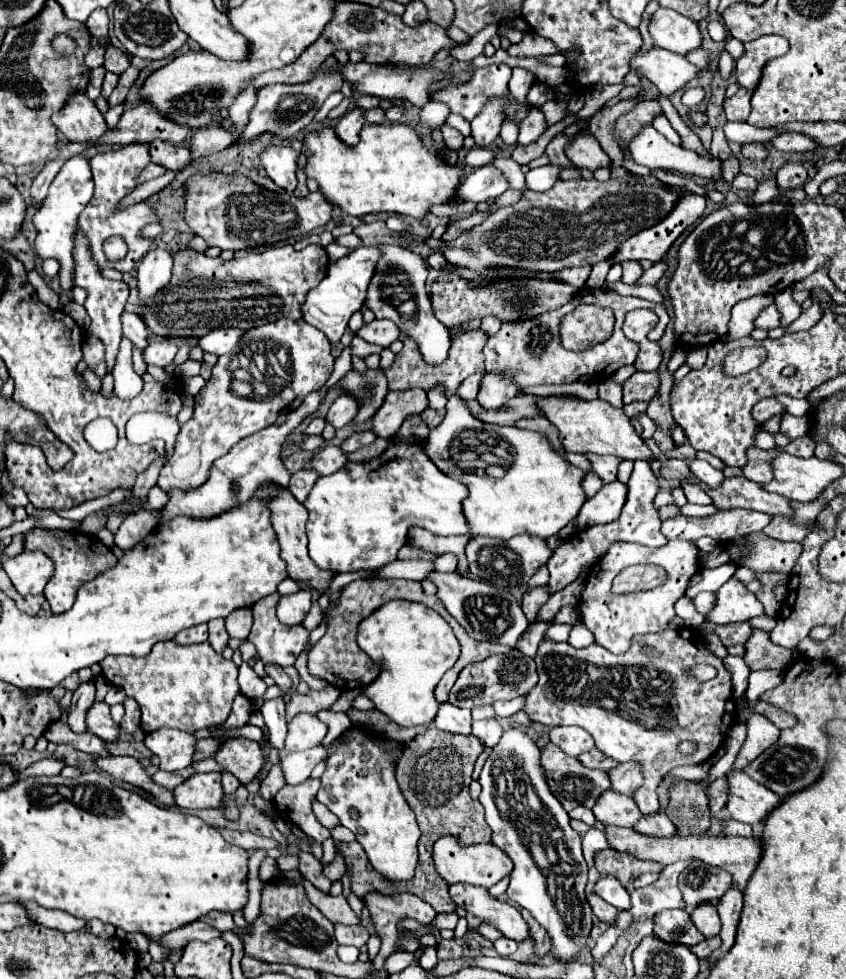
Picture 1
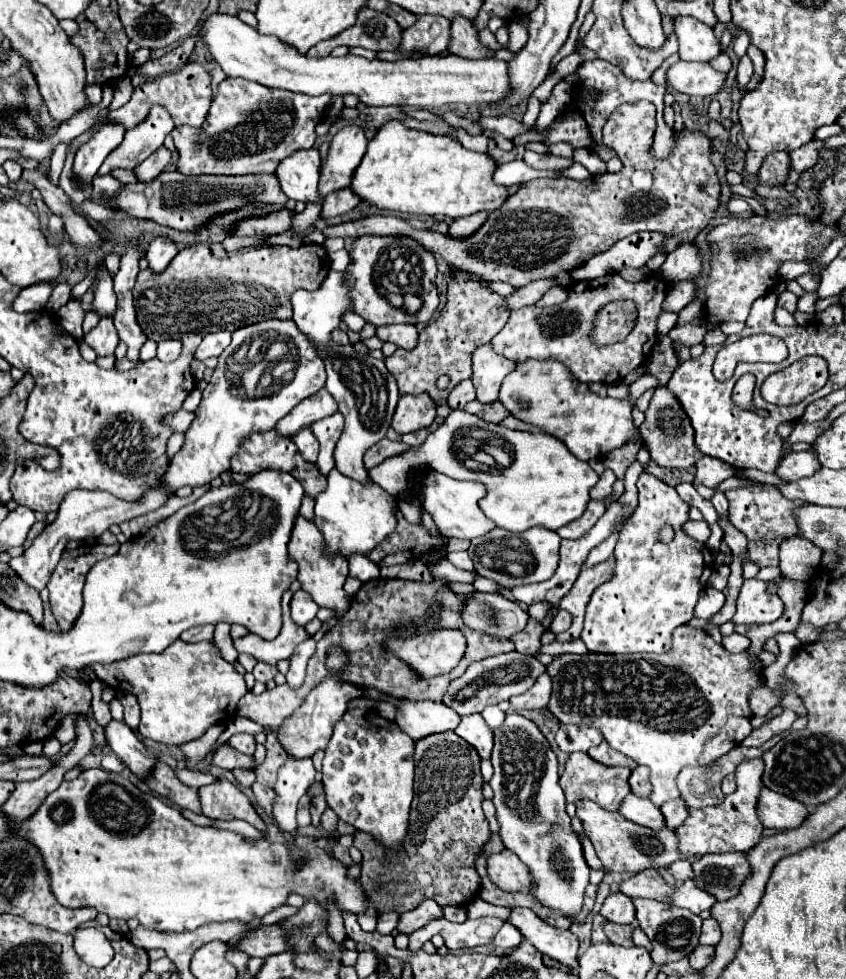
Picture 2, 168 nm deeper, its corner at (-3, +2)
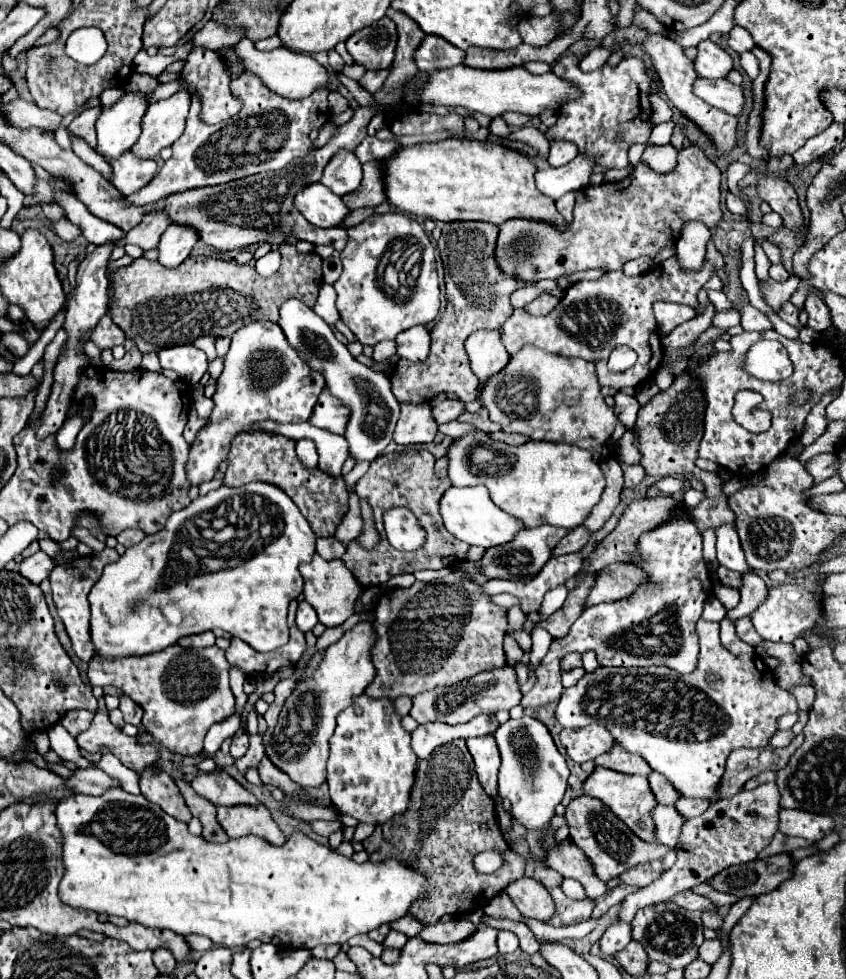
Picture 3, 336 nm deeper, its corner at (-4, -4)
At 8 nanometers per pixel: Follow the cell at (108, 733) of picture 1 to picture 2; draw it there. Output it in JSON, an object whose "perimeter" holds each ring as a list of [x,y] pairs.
{"perimeter":[[[111,719],[105,725],[105,739],[107,745],[117,753],[117,757],[137,775],[145,777],[153,763],[157,763],[155,755],[145,749],[145,745],[139,741],[139,737],[125,725],[125,721]]]}

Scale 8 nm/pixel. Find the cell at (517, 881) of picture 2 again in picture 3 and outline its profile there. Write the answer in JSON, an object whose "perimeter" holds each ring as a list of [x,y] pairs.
{"perimeter":[[[522,877],[510,883],[504,891],[510,895],[510,899],[520,909],[520,913],[528,919],[538,919],[546,923],[556,911],[554,901],[546,891],[546,887],[540,881],[534,881],[530,877]]]}

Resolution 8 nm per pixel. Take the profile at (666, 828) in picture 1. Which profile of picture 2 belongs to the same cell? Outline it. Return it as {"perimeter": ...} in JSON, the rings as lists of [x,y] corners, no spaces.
{"perimeter":[[[673,799],[673,801],[667,801],[667,803],[663,803],[661,805],[661,813],[663,813],[663,817],[665,817],[665,827],[667,829],[677,829],[685,819],[687,819],[687,815],[689,815],[689,811],[687,811],[687,807],[685,807],[685,803],[681,801],[681,799]]]}

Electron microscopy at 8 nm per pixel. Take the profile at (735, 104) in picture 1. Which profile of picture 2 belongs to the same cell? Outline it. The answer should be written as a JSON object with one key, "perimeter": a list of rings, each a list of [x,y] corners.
{"perimeter":[[[745,55],[737,67],[737,83],[741,93],[745,93],[745,85],[751,81],[751,77],[753,77],[753,65],[751,65],[751,59]]]}

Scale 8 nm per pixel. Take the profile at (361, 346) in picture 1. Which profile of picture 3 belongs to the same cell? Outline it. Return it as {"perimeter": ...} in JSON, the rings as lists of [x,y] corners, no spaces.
{"perimeter":[[[380,341],[374,345],[374,361],[386,361],[396,353],[396,343],[394,341]]]}

